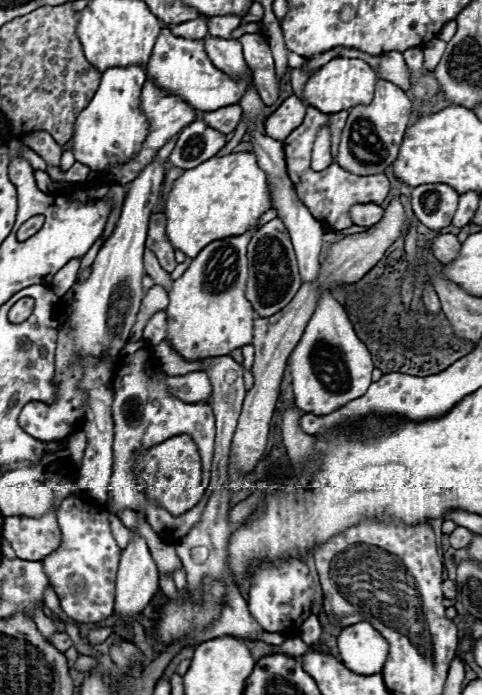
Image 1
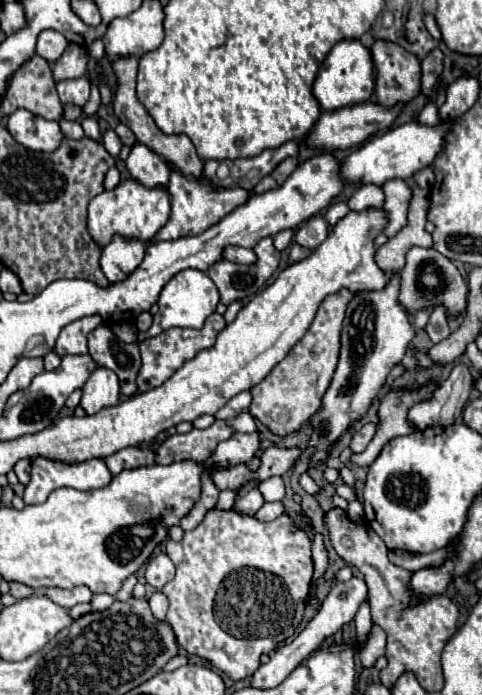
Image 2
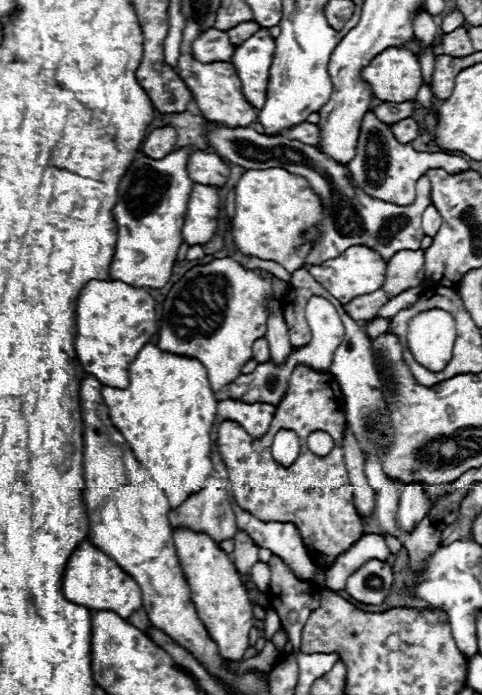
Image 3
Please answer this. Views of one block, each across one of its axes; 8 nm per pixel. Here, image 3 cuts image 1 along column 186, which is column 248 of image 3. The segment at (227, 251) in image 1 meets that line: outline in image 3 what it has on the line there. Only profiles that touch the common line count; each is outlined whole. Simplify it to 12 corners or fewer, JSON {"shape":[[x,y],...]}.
{"shape":[[230,256],[164,300],[158,348],[220,392],[266,336],[272,282]]}

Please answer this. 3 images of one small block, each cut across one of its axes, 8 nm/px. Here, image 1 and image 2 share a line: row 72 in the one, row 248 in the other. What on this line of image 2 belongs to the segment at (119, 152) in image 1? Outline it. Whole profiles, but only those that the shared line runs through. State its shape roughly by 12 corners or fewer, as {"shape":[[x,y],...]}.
{"shape":[[114,236],[100,266],[108,282],[120,282],[136,270],[146,244]]}

